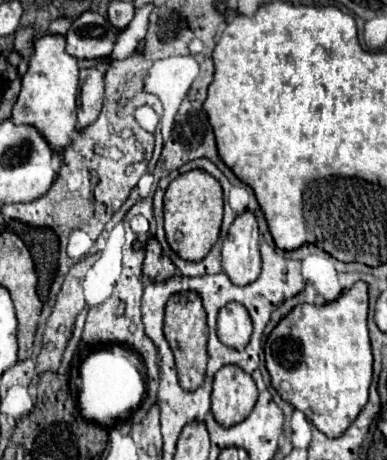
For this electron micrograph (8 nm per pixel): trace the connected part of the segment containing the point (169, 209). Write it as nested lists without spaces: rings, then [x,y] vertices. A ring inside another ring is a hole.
[[[190,170],[170,182],[164,194],[164,230],[170,248],[184,260],[202,260],[220,236],[222,188],[204,170]]]

